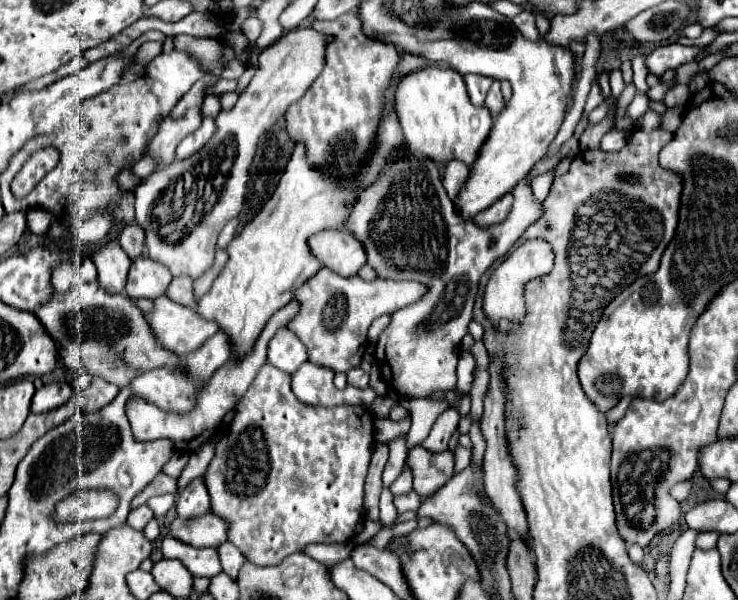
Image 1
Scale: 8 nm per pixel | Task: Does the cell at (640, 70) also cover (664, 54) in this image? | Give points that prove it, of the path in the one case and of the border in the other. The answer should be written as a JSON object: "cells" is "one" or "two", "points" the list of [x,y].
{"cells":"two","points":[[649,73],[646,60],[650,52]]}

